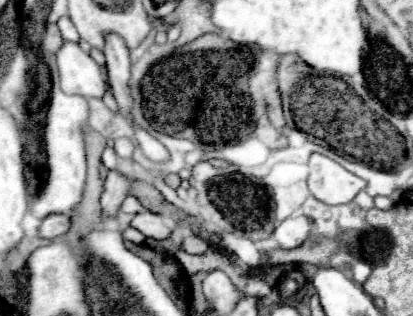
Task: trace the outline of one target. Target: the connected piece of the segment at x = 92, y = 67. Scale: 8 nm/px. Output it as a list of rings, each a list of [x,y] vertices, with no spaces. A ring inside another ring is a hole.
[[[64,42],[56,54],[60,84],[66,94],[78,94],[84,98],[102,98],[106,82],[100,66],[74,42]]]

